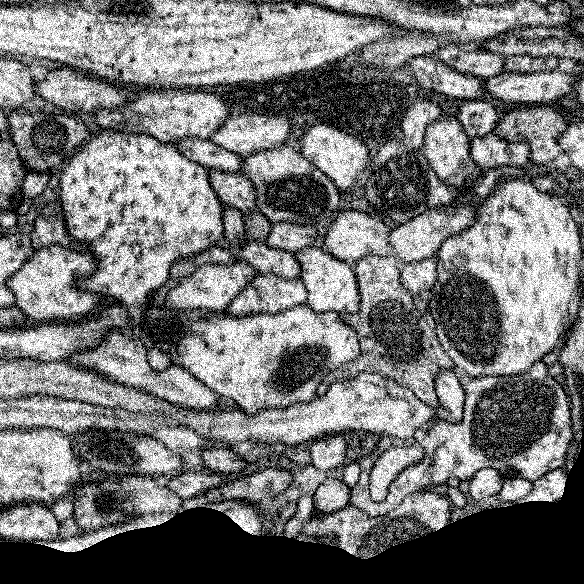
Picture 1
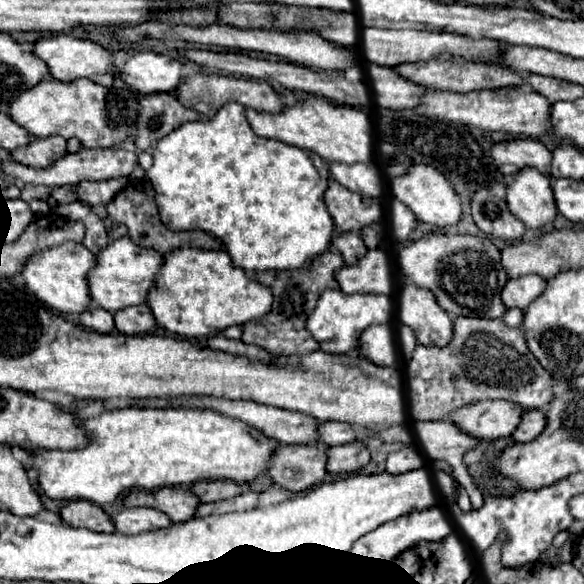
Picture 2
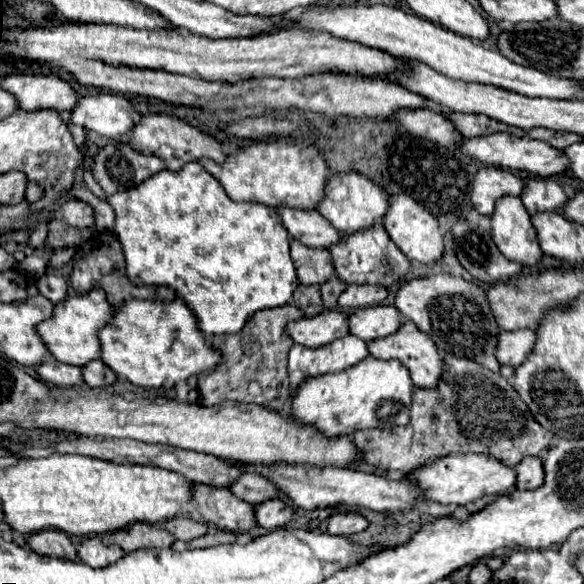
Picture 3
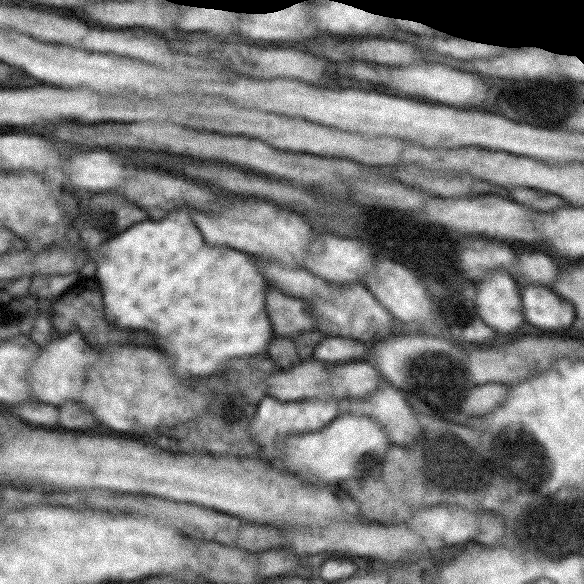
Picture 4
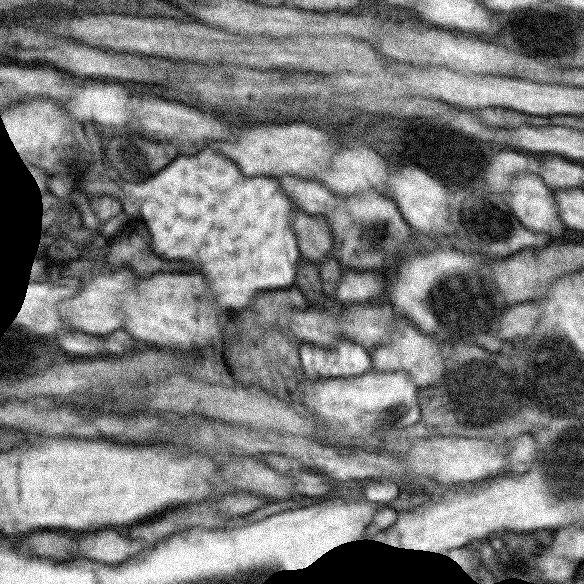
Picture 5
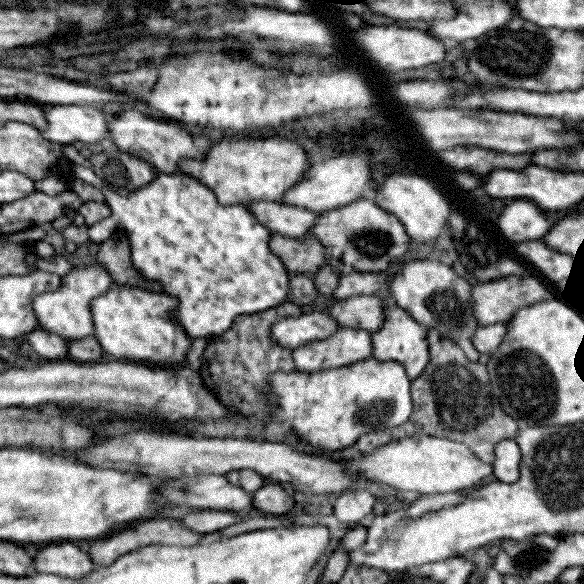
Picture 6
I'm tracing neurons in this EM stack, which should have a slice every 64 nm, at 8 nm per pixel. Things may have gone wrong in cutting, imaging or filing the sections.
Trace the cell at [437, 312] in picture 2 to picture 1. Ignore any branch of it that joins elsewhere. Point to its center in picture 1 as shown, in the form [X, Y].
[332, 283]

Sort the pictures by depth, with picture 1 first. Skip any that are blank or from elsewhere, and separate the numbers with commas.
1, 6, 5, 3, 4, 2

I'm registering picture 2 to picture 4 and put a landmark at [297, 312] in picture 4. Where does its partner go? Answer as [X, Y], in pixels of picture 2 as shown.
[358, 205]

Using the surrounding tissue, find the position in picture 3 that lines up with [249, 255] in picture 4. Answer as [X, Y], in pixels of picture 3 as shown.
[274, 208]

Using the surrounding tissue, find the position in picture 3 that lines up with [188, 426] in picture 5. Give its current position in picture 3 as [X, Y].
[153, 452]

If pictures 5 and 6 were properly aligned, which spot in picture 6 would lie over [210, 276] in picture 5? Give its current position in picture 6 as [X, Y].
[188, 301]

